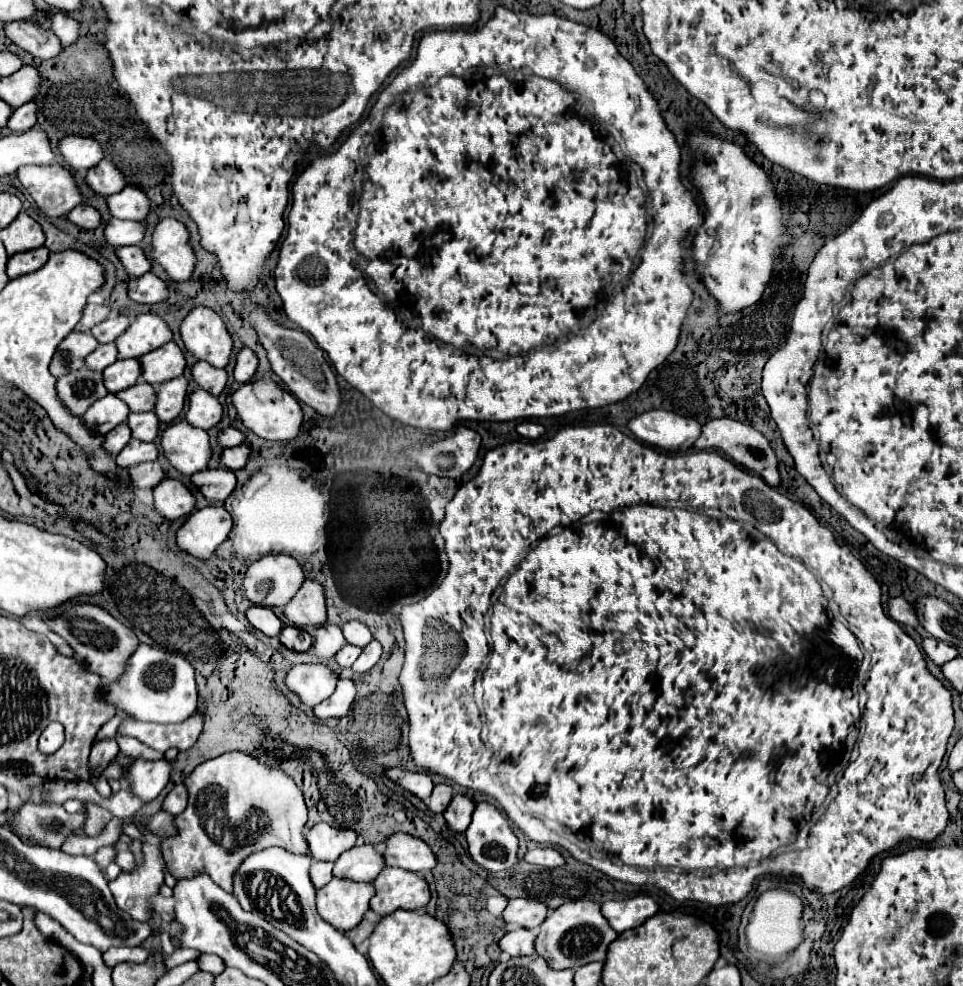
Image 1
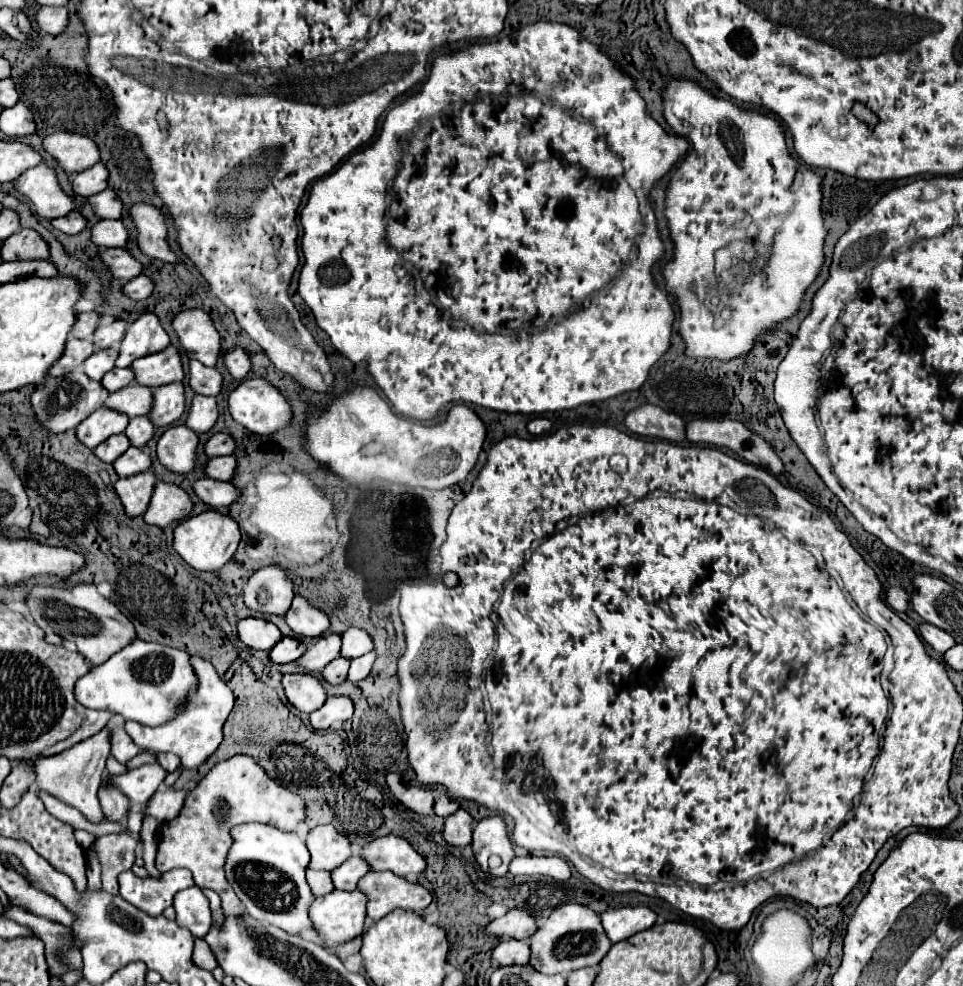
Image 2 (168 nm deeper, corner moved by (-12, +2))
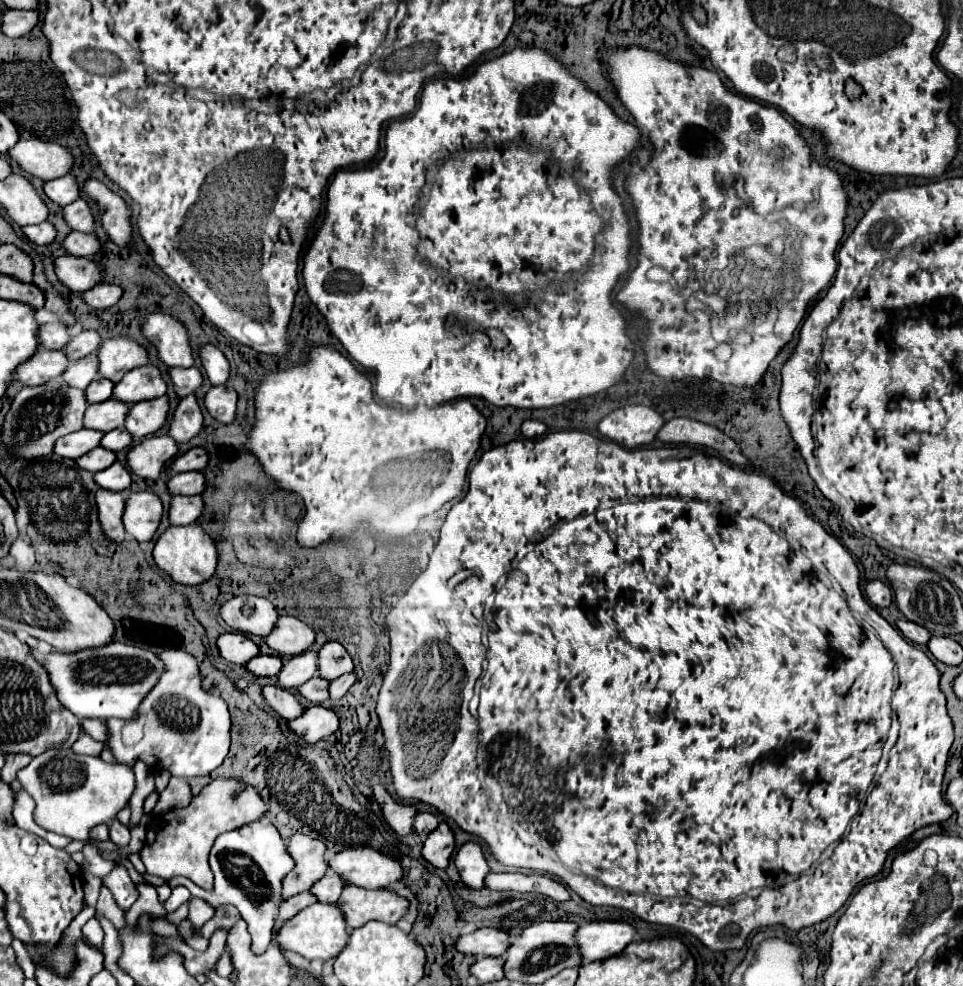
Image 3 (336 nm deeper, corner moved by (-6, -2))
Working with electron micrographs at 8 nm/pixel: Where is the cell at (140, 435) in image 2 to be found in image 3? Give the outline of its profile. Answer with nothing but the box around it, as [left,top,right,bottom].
[101,429,131,451]

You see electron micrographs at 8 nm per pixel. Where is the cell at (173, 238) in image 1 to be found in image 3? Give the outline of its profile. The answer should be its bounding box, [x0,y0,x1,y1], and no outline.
[83,177,131,247]

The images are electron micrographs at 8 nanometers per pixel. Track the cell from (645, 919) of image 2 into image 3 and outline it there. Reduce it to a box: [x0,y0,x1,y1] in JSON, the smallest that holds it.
[575,921,635,965]

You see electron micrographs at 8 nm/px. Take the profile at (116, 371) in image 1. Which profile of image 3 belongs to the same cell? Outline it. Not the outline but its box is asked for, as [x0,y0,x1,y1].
[85,379,113,403]

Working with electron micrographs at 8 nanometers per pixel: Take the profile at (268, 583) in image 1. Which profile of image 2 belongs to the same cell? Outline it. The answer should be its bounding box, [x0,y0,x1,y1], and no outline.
[243,565,295,615]

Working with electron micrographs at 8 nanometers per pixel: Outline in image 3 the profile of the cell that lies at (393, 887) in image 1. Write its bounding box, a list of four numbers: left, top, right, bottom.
[337,885,407,931]

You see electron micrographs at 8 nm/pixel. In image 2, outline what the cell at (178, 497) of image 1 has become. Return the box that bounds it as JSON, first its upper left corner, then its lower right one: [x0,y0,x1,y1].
[145,481,193,527]

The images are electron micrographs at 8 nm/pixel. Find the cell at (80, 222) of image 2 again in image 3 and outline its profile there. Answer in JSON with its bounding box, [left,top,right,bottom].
[23,221,55,245]

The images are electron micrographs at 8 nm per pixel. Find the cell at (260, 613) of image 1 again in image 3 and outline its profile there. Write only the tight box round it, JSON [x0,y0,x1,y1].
[217,633,259,665]

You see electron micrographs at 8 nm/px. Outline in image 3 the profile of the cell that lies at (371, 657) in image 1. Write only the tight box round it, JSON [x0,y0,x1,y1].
[329,673,355,699]

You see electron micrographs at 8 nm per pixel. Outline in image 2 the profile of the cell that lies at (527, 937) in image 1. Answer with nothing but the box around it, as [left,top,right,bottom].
[493,939,531,965]

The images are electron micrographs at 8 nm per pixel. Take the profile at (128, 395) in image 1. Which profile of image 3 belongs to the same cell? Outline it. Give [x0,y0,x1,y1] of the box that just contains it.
[83,399,129,433]

